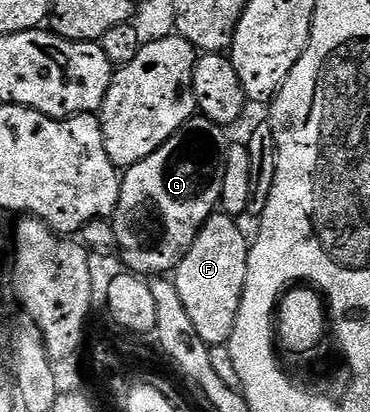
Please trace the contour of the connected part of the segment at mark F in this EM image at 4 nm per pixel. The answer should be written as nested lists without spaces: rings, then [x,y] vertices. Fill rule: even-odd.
[[[210,215],[197,233],[189,253],[173,272],[177,293],[193,321],[193,329],[201,333],[208,345],[226,344],[231,338],[249,269],[249,239],[243,236],[236,220],[230,215]]]

